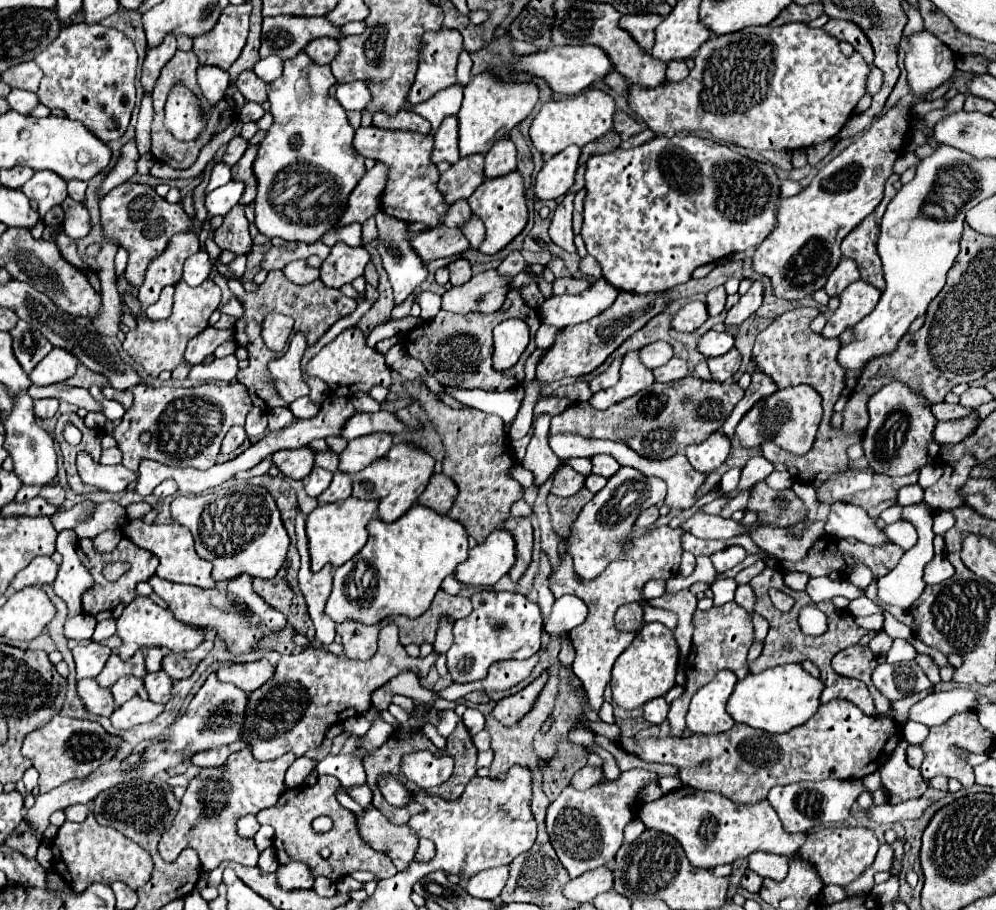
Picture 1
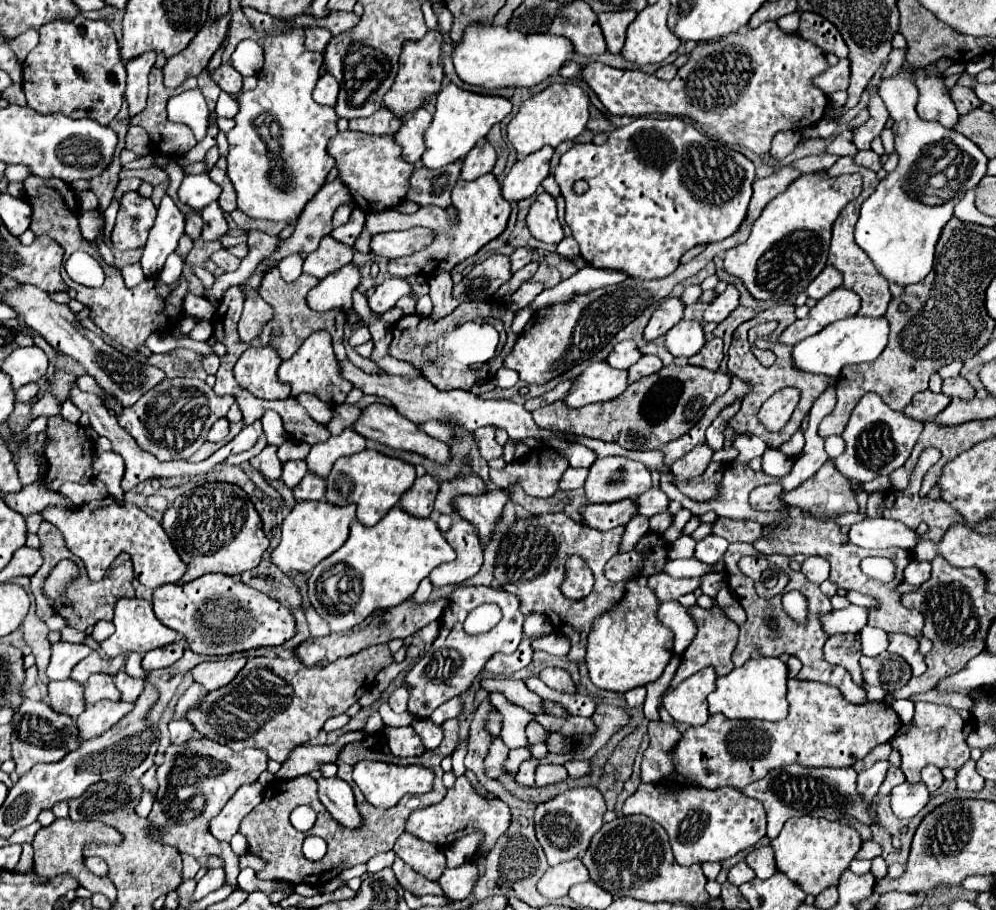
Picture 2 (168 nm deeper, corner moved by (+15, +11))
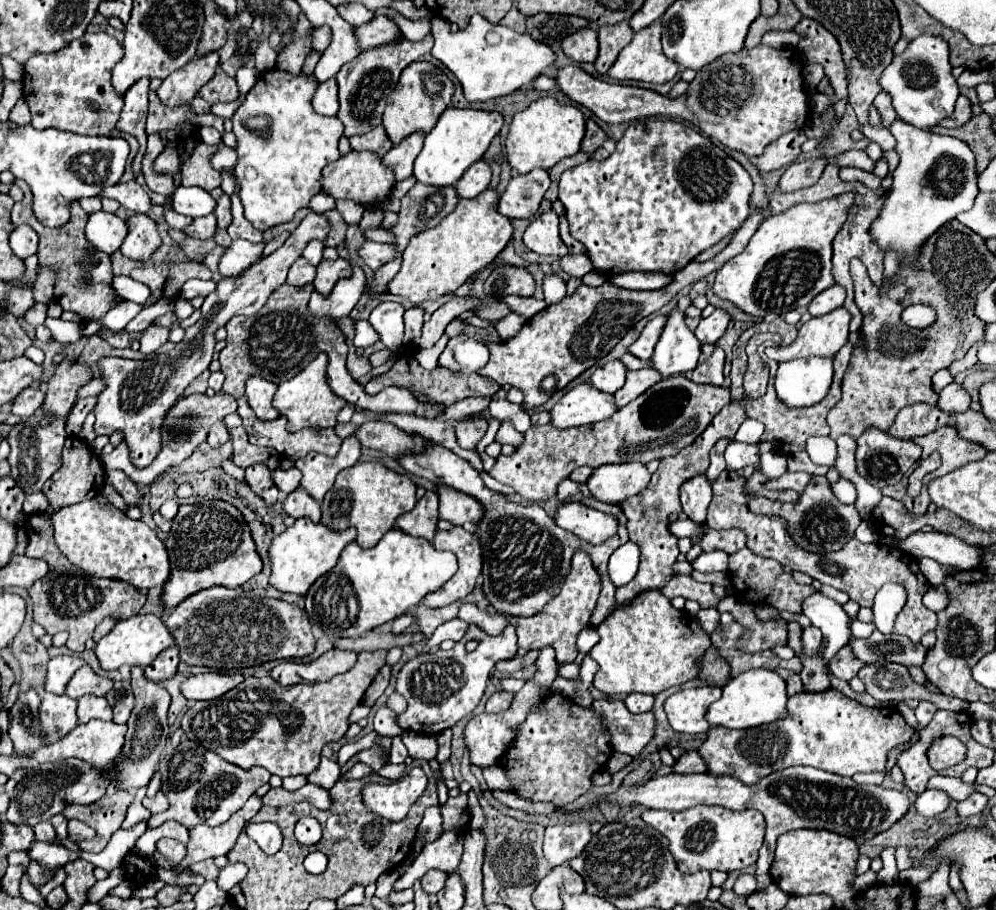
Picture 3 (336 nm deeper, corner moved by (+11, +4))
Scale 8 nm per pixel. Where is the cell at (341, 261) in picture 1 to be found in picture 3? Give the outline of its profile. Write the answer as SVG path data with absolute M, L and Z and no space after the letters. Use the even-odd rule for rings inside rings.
M324 260L318 264L318 274L314 280L314 290L322 296L330 296L334 284L342 278L350 278L352 276L352 266L344 260Z

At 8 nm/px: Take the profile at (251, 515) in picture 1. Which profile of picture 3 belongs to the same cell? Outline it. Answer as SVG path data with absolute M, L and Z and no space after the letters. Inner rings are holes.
M220 500L180 506L166 538L166 550L170 560L170 578L162 586L160 594L160 606L166 610L172 610L188 596L212 586L238 588L262 570L262 560L256 554L252 536L248 534L248 524L232 504Z

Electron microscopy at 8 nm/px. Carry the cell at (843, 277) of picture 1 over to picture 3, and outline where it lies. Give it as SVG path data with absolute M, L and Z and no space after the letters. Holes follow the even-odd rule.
M834 284L832 288L820 292L808 306L808 312L812 314L812 318L818 318L818 316L824 316L836 308L840 308L844 304L844 298L846 298L846 290L838 284Z

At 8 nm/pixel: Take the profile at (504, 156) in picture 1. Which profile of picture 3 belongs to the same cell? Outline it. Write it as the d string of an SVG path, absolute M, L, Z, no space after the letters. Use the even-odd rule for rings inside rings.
M484 160L476 162L476 166L472 166L472 170L468 170L468 174L464 174L464 178L460 178L460 182L456 182L456 186L454 186L456 194L462 198L478 196L480 192L484 192L488 188L490 176L492 176L490 166Z

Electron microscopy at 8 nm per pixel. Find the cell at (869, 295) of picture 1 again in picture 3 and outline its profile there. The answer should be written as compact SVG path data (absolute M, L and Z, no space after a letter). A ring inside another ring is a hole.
M840 308L824 318L812 318L798 330L796 342L786 348L766 348L766 356L780 362L788 362L794 358L832 358L848 340L848 324L850 314Z

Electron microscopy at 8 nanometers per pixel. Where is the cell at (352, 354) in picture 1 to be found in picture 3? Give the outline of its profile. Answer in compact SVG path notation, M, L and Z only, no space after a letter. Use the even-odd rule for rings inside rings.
M318 354L318 358L310 362L300 374L296 374L296 378L282 382L278 386L272 406L278 410L278 416L288 420L286 426L288 432L298 432L302 428L324 430L336 426L336 416L346 406L346 402L342 398L336 398L336 394L332 394L330 386L326 384L326 364L328 364L326 354Z

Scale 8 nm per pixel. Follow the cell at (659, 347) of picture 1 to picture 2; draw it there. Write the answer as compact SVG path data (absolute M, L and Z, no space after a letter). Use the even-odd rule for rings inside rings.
M626 339L626 341L620 341L612 353L608 355L608 363L612 363L612 367L616 369L630 369L638 359L642 357L640 349L636 347L634 339Z

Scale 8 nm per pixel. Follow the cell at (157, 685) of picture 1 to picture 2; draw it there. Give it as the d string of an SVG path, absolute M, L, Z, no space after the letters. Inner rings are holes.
M120 671L116 675L116 687L122 691L122 701L136 701L138 695L144 691L144 679L130 677L128 673Z

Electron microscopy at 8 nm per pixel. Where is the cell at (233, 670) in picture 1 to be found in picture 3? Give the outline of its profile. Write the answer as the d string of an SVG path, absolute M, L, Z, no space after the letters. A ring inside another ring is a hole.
M204 672L198 676L190 676L182 682L180 694L186 700L214 700L238 686L244 680L242 674L220 674L220 672Z

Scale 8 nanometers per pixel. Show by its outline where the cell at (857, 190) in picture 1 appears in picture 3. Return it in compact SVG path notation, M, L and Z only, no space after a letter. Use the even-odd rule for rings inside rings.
M842 194L830 200L822 200L816 204L796 204L790 210L768 216L762 220L754 236L750 238L744 252L730 262L726 262L718 272L714 280L714 294L722 300L732 302L736 308L744 310L750 316L766 318L766 316L782 316L794 308L806 308L814 296L824 292L826 288L834 286L834 278L830 272L830 258L832 258L832 240L838 234L840 226L844 224L844 218L848 214L852 202L852 194Z

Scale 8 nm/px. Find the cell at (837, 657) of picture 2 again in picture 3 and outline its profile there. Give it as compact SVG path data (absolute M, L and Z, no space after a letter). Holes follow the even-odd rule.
M842 648L840 652L836 652L834 658L832 658L830 664L828 664L830 672L832 672L836 678L846 680L846 682L852 680L862 666L864 666L864 662L860 662L858 658L854 658L854 654L848 652L846 648Z

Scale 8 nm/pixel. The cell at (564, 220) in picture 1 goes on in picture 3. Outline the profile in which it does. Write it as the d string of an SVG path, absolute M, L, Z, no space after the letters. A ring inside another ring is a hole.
M550 210L530 222L524 232L524 244L528 250L542 256L566 256L568 248L558 234L558 216Z

